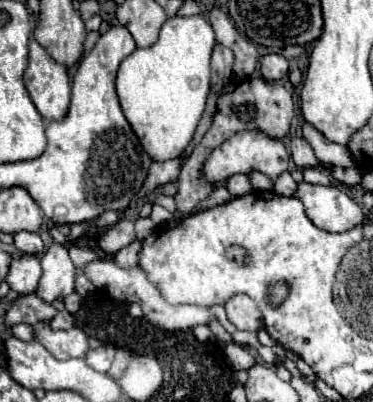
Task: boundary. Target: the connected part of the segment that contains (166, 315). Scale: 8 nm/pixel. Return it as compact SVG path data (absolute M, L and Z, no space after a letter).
M97 259L87 265L83 265L83 275L97 287L105 289L113 299L125 301L125 303L139 303L143 309L143 315L161 329L173 331L173 329L193 329L195 325L207 325L207 321L213 317L207 307L197 307L197 305L171 305L163 299L159 289L147 279L143 269L139 265L135 267L119 267L113 259Z

